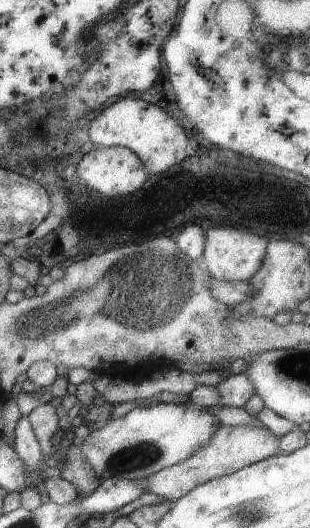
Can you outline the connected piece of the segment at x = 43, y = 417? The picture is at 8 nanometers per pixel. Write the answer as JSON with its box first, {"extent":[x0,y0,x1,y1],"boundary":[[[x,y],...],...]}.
{"extent":[26,402,62,458],"boundary":[[[47,402],[32,409],[26,416],[40,445],[42,455],[48,458],[52,455],[51,437],[55,435],[62,423],[55,414],[55,410],[56,408]]]}

